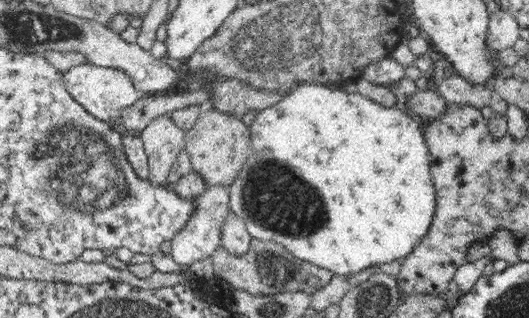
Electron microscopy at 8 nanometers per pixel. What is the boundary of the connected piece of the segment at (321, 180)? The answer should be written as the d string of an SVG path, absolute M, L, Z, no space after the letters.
M306 83L294 85L286 95L272 107L258 111L249 127L251 152L236 179L229 185L230 209L244 220L252 238L263 242L282 244L294 258L308 261L329 270L334 275L355 275L368 267L402 261L418 245L428 231L436 205L436 192L430 171L430 150L415 116L405 114L397 107L386 108L360 93L348 93L340 87L324 87L322 84Z

